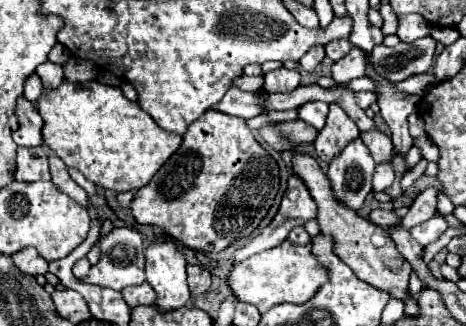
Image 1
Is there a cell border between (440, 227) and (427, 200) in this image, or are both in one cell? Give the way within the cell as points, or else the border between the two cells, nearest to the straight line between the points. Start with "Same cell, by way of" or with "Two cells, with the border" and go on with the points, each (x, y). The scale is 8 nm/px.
Two cells, with the border (410, 231), (414, 226), (422, 224), (422, 222), (430, 220), (432, 216), (438, 214)

